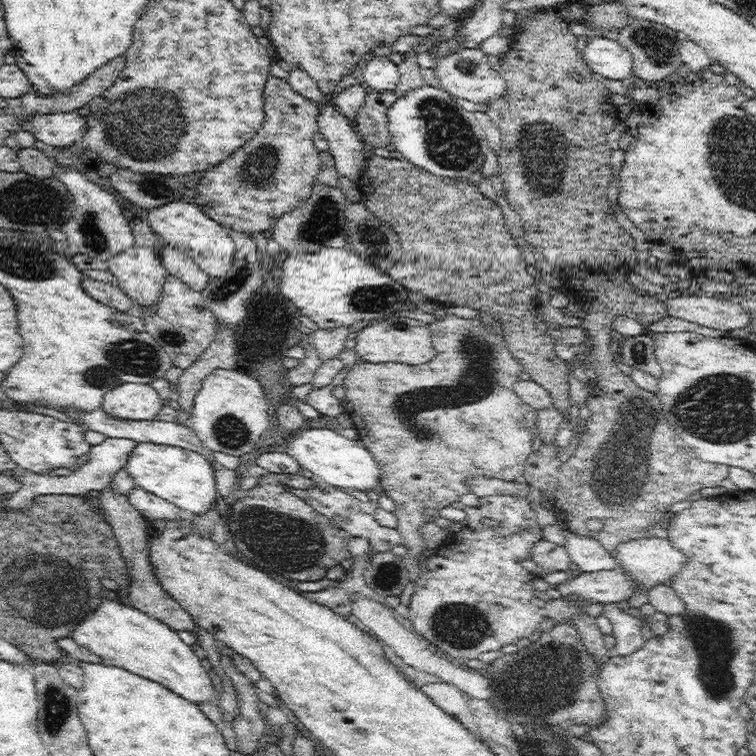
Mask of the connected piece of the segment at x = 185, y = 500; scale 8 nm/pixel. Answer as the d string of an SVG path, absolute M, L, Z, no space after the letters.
M142 442L132 450L124 469L135 480L135 487L143 488L173 502L185 512L204 514L212 504L220 503L216 495L216 466L201 454L185 448Z

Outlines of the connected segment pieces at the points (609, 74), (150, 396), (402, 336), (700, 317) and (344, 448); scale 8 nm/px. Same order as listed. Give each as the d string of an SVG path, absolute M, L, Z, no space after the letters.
M592 37L582 50L583 60L592 71L610 80L633 78L630 51L616 40L608 37Z
M126 382L104 394L102 407L108 416L115 418L154 420L162 404L163 400L151 384Z
M410 322L408 328L404 330L396 330L396 328L388 328L384 324L377 324L376 326L368 326L354 335L356 338L355 352L360 355L362 360L371 363L404 363L418 366L424 362L430 362L436 351L431 338L431 331L429 324L422 324L421 322Z
M680 296L668 306L670 314L715 330L731 332L750 324L750 313L736 303L710 296Z
M309 428L294 432L285 438L286 453L300 463L301 468L320 477L332 487L359 490L366 493L381 482L382 471L372 453L355 440L340 435L338 430Z

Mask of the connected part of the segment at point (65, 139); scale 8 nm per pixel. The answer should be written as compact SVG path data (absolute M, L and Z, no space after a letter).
M72 112L36 113L21 122L21 128L53 147L69 147L82 142L88 130L85 116Z

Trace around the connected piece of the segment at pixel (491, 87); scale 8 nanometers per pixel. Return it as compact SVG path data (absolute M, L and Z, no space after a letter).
M464 47L437 61L435 67L437 79L441 88L456 98L464 98L475 103L490 103L498 100L506 92L506 79L493 70L488 63L488 58L479 48Z

